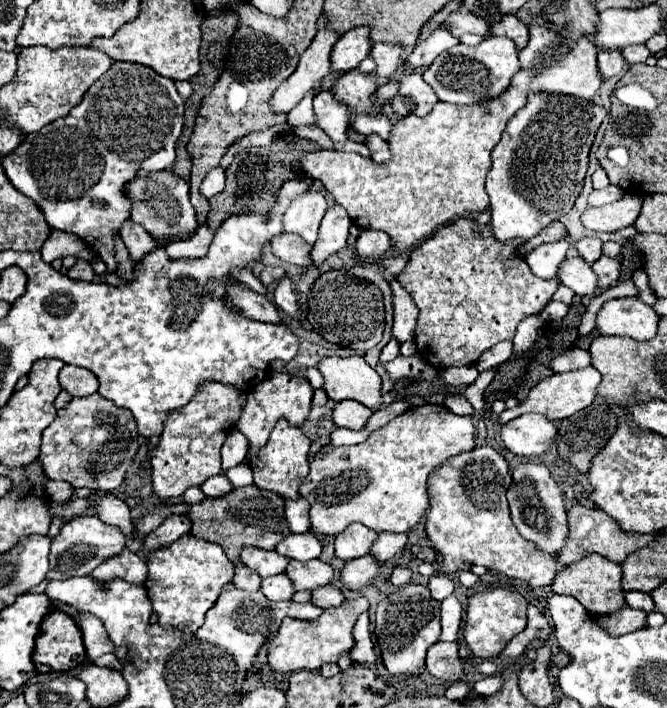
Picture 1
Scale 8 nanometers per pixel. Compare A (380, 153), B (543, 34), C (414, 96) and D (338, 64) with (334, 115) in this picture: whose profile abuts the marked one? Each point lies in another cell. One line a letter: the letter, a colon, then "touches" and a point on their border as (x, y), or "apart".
A: touches (367, 148)
B: touches (352, 151)
C: apart
D: apart

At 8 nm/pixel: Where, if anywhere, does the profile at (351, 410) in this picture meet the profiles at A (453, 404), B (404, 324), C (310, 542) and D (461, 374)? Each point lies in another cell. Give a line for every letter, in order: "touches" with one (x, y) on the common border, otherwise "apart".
A: apart
B: apart
C: apart
D: apart

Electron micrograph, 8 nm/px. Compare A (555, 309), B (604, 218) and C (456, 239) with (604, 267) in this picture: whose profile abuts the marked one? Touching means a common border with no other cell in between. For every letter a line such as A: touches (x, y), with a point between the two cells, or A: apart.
A: apart
B: apart
C: apart

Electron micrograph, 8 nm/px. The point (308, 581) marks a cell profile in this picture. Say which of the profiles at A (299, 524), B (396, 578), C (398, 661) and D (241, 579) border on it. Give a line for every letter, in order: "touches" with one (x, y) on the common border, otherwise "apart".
A: apart
B: apart
C: apart
D: apart

